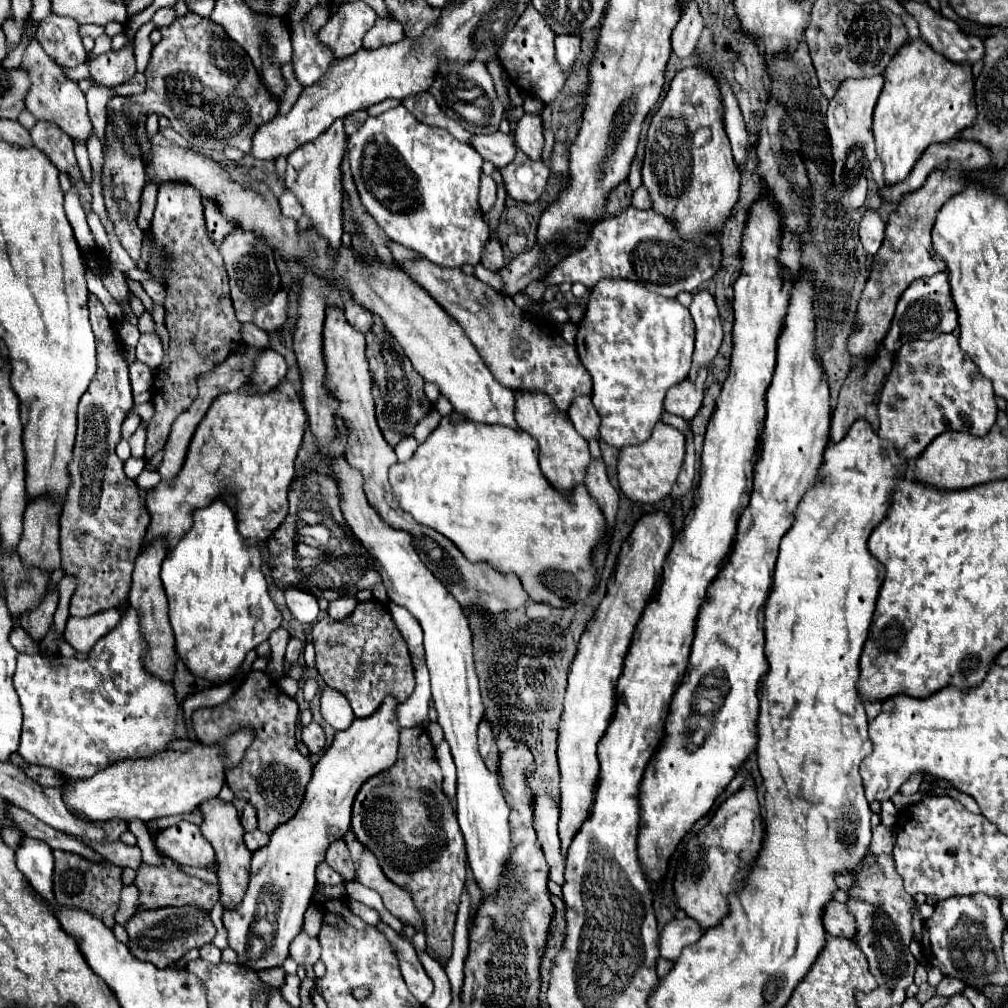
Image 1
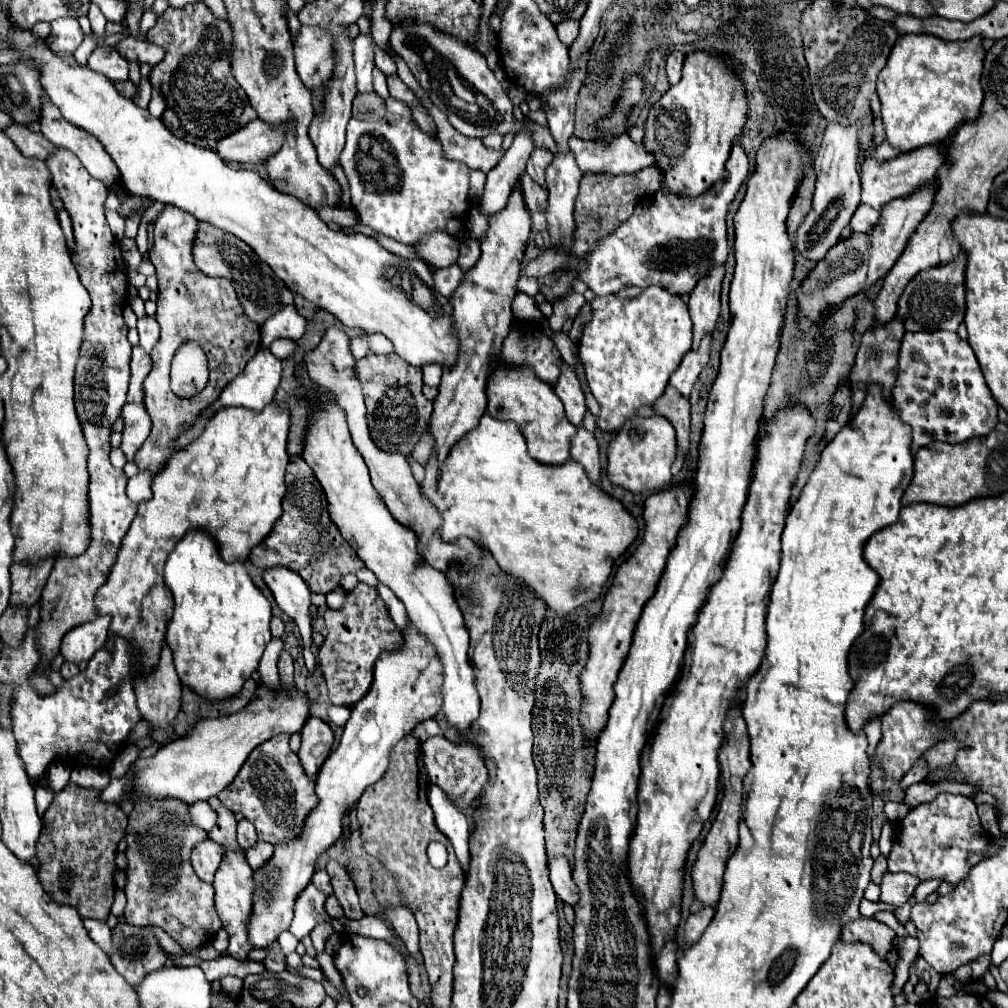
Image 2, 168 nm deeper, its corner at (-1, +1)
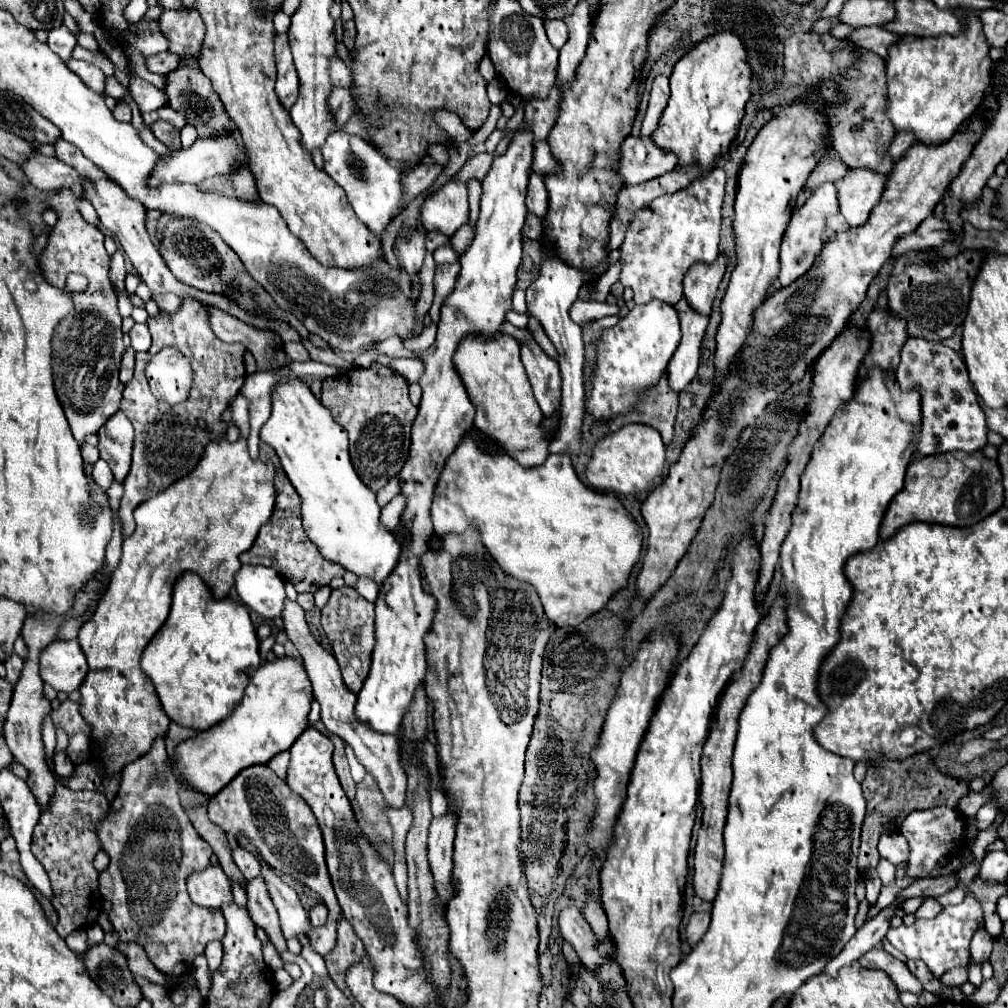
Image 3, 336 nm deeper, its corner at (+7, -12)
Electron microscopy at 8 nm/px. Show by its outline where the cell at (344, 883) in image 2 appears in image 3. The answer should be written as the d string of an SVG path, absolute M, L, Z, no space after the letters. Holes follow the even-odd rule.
M341 915L339 923L337 923L337 945L335 949L325 957L327 969L329 969L329 977L333 979L333 983L347 993L347 985L345 985L345 969L353 963L357 963L363 957L365 949L361 939L355 935L351 923L347 923L347 919Z

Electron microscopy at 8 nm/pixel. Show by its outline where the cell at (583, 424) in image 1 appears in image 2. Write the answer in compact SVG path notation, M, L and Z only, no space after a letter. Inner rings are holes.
M561 360L561 374L559 374L559 380L555 382L553 386L555 394L561 398L563 406L565 406L565 414L567 414L567 420L573 424L573 426L581 426L583 422L583 414L587 410L585 406L585 396L583 396L583 390L579 386L579 380L575 376L575 372L571 370L571 366L567 362Z

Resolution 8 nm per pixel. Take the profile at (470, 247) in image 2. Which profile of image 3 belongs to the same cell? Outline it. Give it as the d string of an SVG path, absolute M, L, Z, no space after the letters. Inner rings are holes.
M451 263L451 265L439 265L435 269L435 301L429 310L431 320L436 325L440 319L440 309L443 305L443 299L453 291L455 279L459 275L459 263Z

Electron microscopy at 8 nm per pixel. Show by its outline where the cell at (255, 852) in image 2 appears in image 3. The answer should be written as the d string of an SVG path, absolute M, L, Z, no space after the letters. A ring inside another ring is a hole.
M263 877L249 879L247 885L247 909L251 919L255 921L257 927L265 929L271 943L275 945L277 951L285 949L285 939L279 927L279 917L275 911L275 905L271 903L271 895L267 891L267 883L263 883Z

